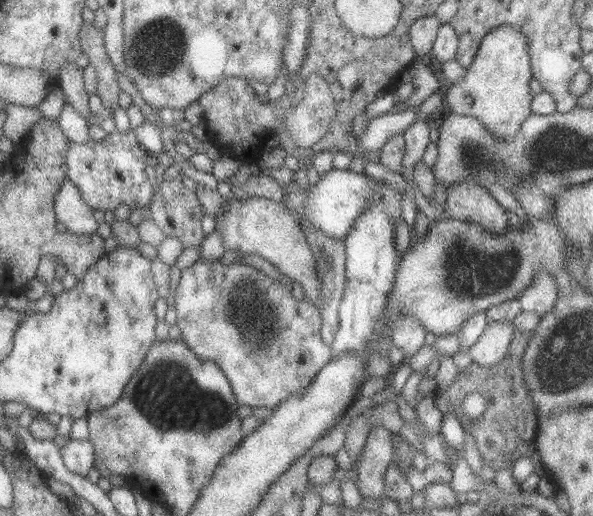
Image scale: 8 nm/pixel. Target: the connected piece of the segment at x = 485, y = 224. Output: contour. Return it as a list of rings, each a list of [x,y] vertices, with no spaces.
[[[473,181],[447,186],[443,207],[442,217],[480,225],[492,234],[505,233],[508,227],[505,209]]]

